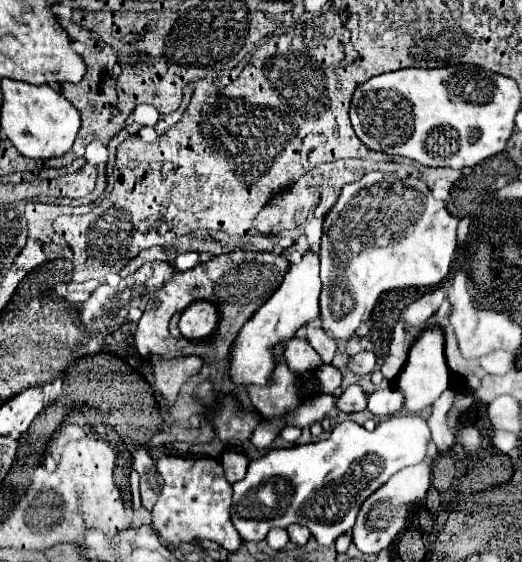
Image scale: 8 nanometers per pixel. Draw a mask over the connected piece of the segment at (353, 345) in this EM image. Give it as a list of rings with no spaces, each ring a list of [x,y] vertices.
[[[353,337],[353,339],[349,339],[347,341],[347,355],[357,355],[357,353],[361,353],[361,351],[365,351],[367,347],[369,347],[369,339],[367,337]]]

